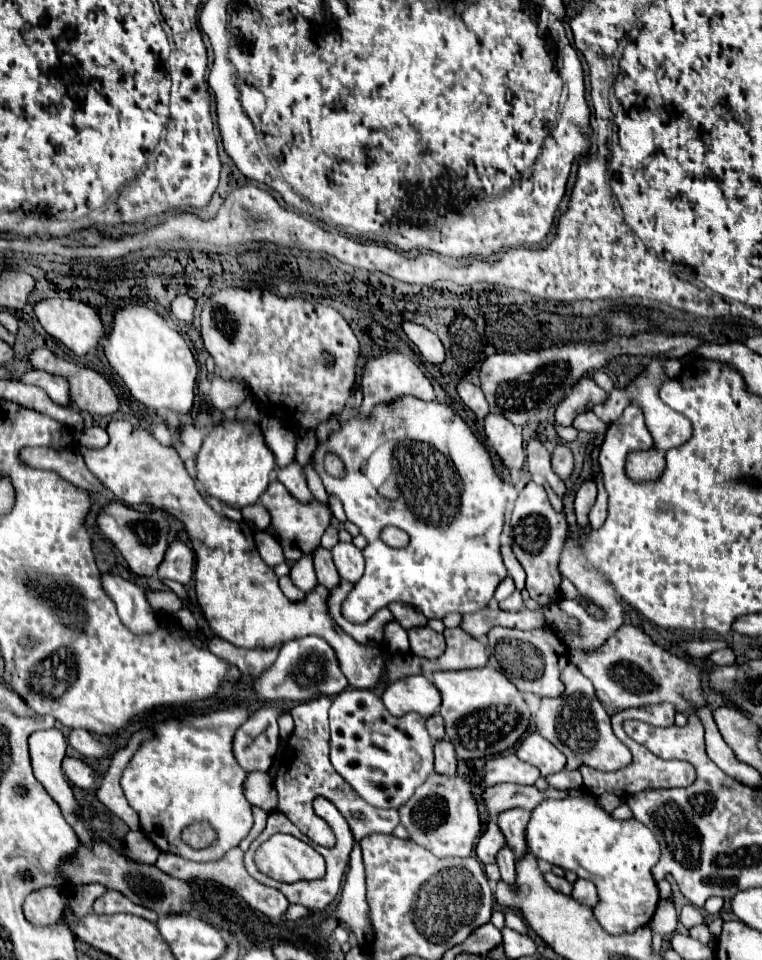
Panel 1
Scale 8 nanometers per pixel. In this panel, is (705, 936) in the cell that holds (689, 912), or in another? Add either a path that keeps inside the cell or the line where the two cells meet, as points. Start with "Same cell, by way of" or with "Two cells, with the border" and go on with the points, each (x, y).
Two cells, with the border (686, 931), (707, 921)

